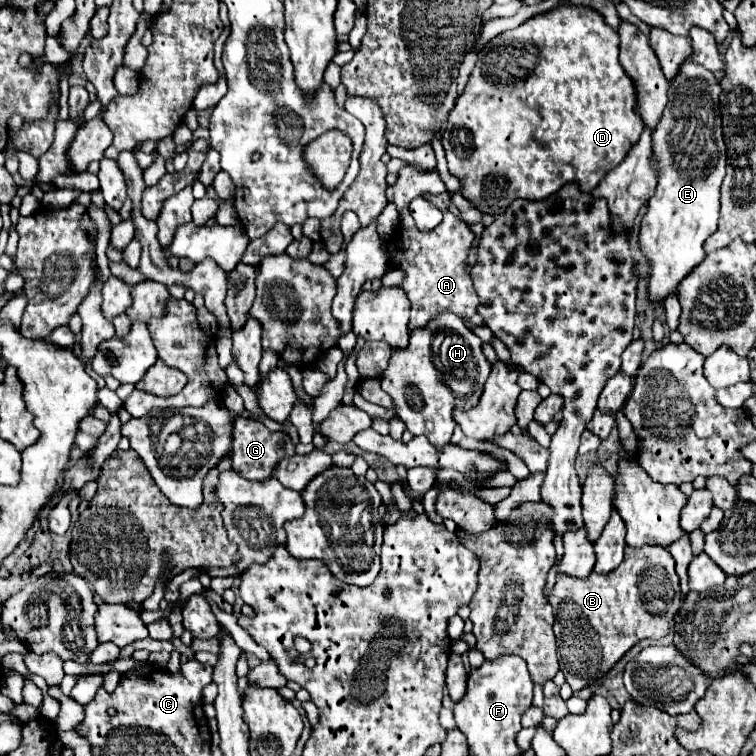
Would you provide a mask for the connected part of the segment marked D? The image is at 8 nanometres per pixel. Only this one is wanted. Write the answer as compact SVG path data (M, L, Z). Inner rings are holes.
M558 6L546 14L538 14L524 24L520 24L516 30L508 30L496 38L492 38L478 54L478 62L468 78L468 84L462 92L462 96L456 100L454 110L448 116L446 130L442 134L442 146L446 150L446 160L448 160L448 170L460 180L460 194L474 204L484 214L502 214L512 200L524 198L524 200L544 200L546 196L558 192L564 184L578 184L582 192L592 192L598 182L612 170L616 168L632 150L632 146L638 142L638 136L642 134L644 126L638 120L638 114L634 112L634 84L626 76L624 68L620 66L618 60L620 52L620 40L618 34L602 20L602 16L586 6Z

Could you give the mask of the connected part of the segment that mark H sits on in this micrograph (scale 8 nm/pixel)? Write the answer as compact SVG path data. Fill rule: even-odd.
M444 312L432 320L422 332L410 334L406 352L394 352L382 374L382 390L390 394L396 416L404 420L412 436L426 436L430 444L442 448L454 432L454 408L470 410L482 396L484 382L492 364L482 352L482 340L452 312Z

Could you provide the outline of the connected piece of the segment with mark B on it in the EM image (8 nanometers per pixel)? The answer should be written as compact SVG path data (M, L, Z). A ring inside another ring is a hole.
M626 546L622 564L610 572L610 576L598 576L592 572L586 580L574 580L570 576L558 576L554 594L548 596L554 606L554 634L556 652L560 658L560 670L574 692L586 688L586 684L596 682L606 676L610 668L640 640L654 638L660 640L668 634L670 622L682 604L682 592L678 584L678 574L674 570L674 560L666 548L630 548Z

